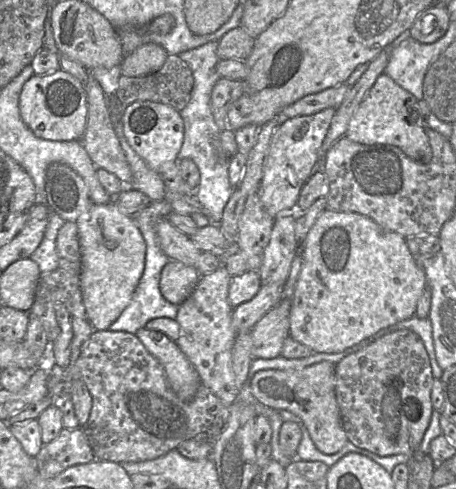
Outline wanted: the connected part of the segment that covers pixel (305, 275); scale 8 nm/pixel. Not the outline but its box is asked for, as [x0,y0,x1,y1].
[290,209,427,353]

